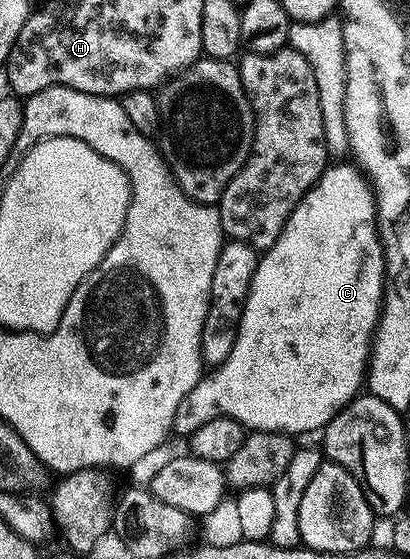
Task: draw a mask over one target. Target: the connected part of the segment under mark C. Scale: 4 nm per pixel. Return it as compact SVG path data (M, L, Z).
M347 164L328 165L323 175L315 181L315 185L311 187L310 192L292 210L289 220L283 226L281 236L277 236L275 243L262 251L257 268L253 272L253 284L250 292L247 293L233 350L229 352L224 362L218 363L212 369L215 370L212 374L204 373L196 386L191 387L188 394L184 394L178 399L173 419L174 429L176 426L179 430L190 432L201 428L201 424L205 424L214 418L232 418L251 432L282 432L292 436L300 436L299 434L307 434L310 430L322 431L327 421L360 393L369 361L375 324L379 320L383 304L385 271L383 268L383 246L379 242L377 229L375 197L360 171L354 165L351 165L352 167L343 165Z

